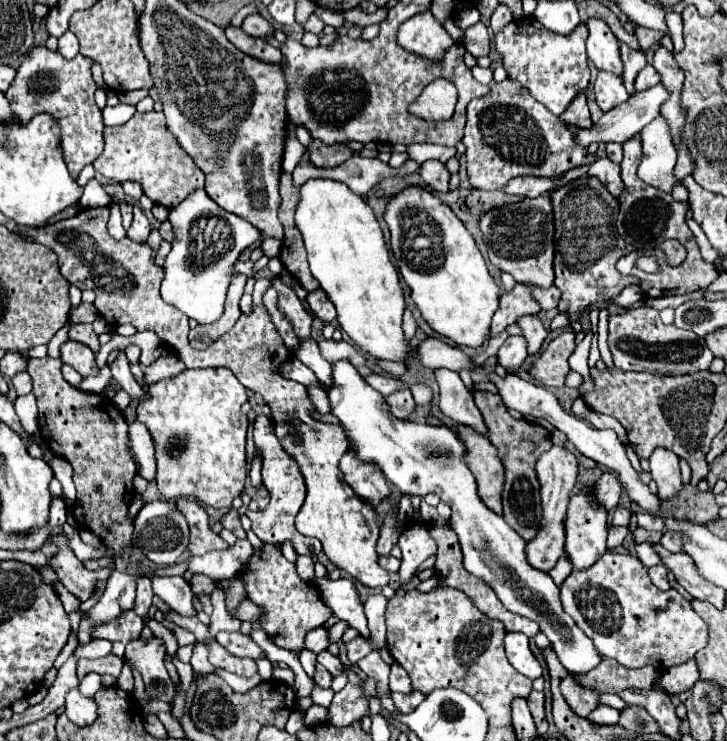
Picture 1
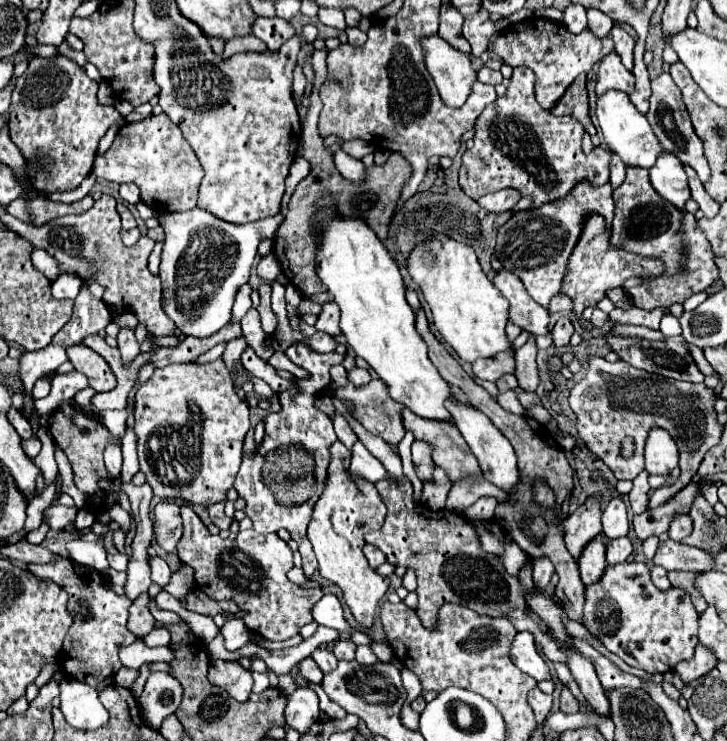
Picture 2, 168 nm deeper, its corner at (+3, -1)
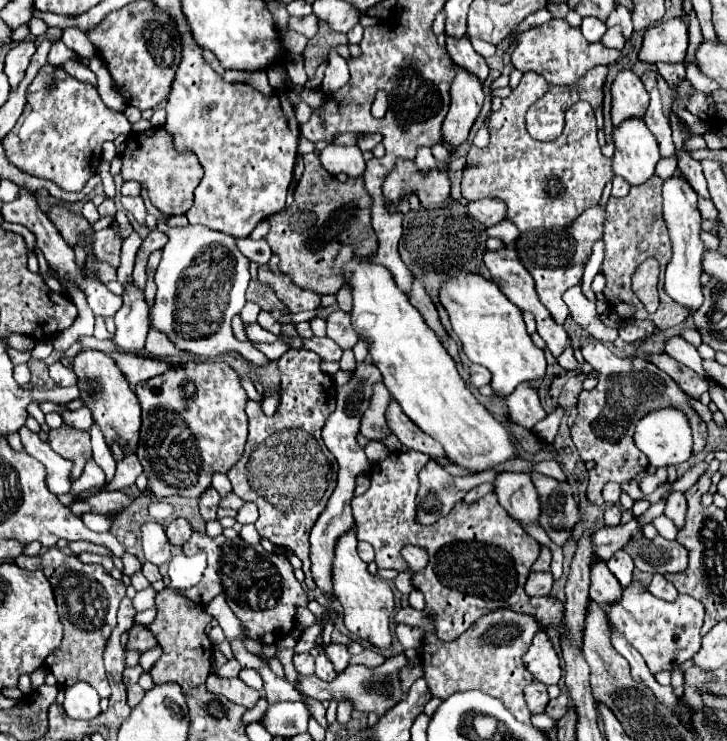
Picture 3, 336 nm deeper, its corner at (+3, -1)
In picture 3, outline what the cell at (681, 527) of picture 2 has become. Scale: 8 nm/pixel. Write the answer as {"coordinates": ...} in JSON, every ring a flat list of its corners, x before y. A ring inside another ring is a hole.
{"coordinates":[[673,492,667,500,667,506,665,506,665,516,671,518,677,528,683,528,683,522,685,522,685,512,687,512,687,502,685,502,685,494,683,492]]}

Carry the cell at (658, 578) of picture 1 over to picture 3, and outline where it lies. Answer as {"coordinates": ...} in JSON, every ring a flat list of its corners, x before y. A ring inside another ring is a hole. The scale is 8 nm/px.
{"coordinates":[[661,574,653,576,653,580,649,584,649,592,655,594,657,598,661,598,661,600,667,600,667,602,673,602,677,598,675,586,671,586,671,582,667,582,665,576,661,576]]}

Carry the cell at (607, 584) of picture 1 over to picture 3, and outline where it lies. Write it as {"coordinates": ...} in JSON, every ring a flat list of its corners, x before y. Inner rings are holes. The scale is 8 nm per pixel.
{"coordinates":[[633,582,629,588,623,588,623,598,619,602,605,606,605,612,607,612,609,622,613,622,615,628,629,640,629,644,641,652,641,656,645,658,645,662,653,674,657,674,661,670,675,670,685,660,691,660,701,648,701,626,703,626,705,610,703,610,703,604,699,604,691,596,681,594,675,602,663,602,663,600,655,598,653,594,649,594,649,590,641,582]]}

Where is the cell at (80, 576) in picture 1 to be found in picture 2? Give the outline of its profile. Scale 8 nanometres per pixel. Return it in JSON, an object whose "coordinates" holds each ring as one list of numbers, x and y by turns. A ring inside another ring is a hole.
{"coordinates":[[21,540,17,544,7,544,1,548,1,554,9,560,21,560,25,564,51,564,55,562,55,554,47,550,41,544,29,544,27,540]]}

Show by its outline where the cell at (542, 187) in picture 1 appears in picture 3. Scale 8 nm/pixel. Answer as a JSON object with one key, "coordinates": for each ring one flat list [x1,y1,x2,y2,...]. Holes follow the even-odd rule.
{"coordinates":[[477,200,467,204,467,212,485,228,491,228,499,224,501,218,505,216,505,204,501,200]]}

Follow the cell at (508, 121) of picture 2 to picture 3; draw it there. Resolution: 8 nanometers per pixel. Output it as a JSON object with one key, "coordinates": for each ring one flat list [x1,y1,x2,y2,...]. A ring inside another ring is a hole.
{"coordinates":[[525,72,519,86,511,92,509,98,503,100,499,112,491,114,487,120,487,128,491,134,491,144,485,150,471,148,467,154,467,166,463,170,461,194,467,202,481,198,499,198,507,204,505,220,513,222,521,232,541,232,547,228,569,228,579,214,591,206,597,206,603,194,605,184,611,180,611,160,601,154,597,142,597,124,593,116,593,108,587,102,577,102,569,108,565,118,563,134,553,142,537,142,525,130,525,112,531,104,535,104,547,92,547,80,535,72]]}

